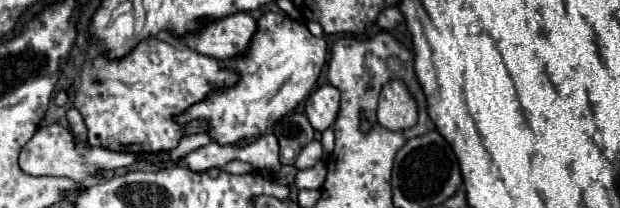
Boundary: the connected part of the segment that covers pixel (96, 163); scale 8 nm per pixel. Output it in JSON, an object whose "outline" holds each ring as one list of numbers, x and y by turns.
{"outline":[[57,123,39,127,37,133,27,141,27,145,21,149,21,155,19,155,19,167,29,175,57,175,57,177,69,177,77,183,89,181,95,175,105,173,105,171,127,167,135,161,137,161,137,155,133,153,117,153,103,147,91,147,83,143,77,135,73,135,69,129]]}

